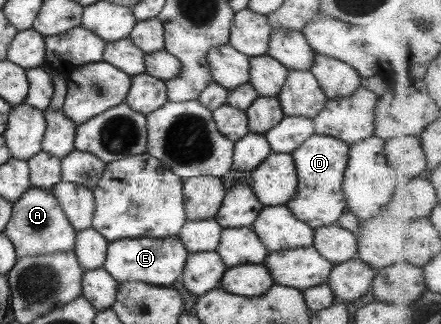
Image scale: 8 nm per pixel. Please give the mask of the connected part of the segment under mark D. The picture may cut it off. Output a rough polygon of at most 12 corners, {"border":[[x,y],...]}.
{"border":[[315,133],[290,153],[286,206],[312,230],[345,210],[349,147]]}

